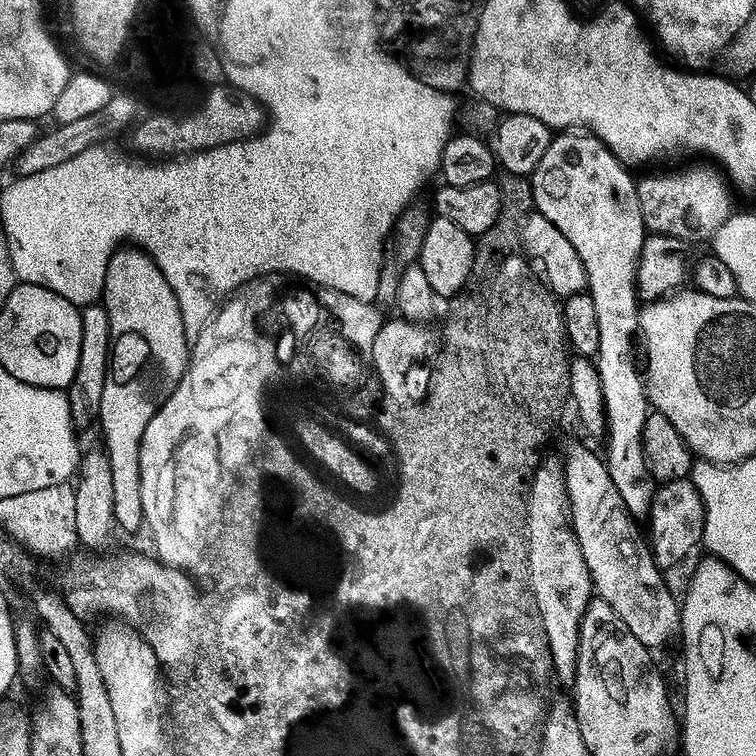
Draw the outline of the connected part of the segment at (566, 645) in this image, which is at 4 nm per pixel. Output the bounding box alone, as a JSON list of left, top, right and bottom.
[528,463,593,673]

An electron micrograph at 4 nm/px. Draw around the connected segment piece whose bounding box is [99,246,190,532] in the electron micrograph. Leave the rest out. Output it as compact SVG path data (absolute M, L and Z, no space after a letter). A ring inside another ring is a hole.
M124 246L112 253L108 260L108 269L102 285L104 297L102 303L110 318L112 348L108 352L108 369L106 378L100 388L100 432L104 435L102 449L108 456L110 473L113 479L113 514L117 525L128 532L136 532L144 524L142 510L142 486L140 485L140 443L150 418L170 398L178 386L182 374L188 368L190 338L182 322L182 310L170 282L158 270L158 266L148 253L135 247Z

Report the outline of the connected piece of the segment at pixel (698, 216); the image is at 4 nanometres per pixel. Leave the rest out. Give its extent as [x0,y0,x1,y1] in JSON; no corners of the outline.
[636,162,733,242]

